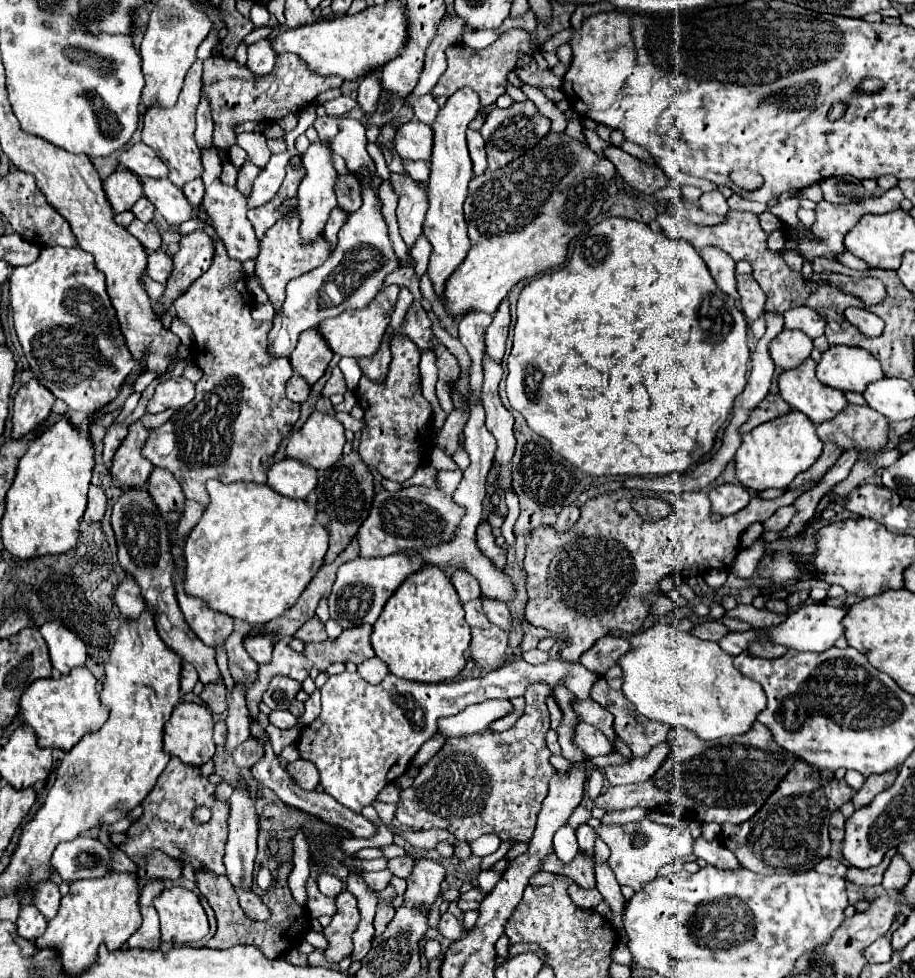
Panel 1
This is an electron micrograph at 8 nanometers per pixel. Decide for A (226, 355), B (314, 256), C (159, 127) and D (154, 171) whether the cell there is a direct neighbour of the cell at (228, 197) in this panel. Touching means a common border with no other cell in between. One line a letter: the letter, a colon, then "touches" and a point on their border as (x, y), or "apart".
A: touches (226, 251)
B: touches (259, 248)
C: touches (202, 163)
D: apart

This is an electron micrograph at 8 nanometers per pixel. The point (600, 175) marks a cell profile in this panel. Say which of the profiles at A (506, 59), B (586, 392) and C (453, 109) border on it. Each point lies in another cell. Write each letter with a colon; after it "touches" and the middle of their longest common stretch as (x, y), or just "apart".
A: apart
B: touches (550, 270)
C: touches (468, 238)

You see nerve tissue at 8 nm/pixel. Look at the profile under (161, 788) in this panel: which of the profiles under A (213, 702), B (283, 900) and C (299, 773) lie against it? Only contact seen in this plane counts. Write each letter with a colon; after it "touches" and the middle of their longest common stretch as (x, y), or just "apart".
A: apart
B: touches (210, 871)
C: apart

